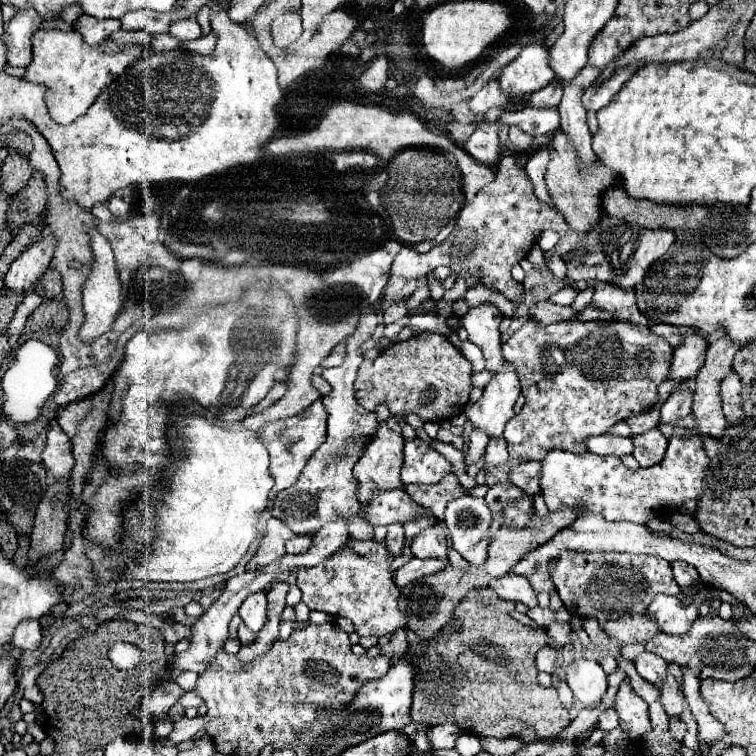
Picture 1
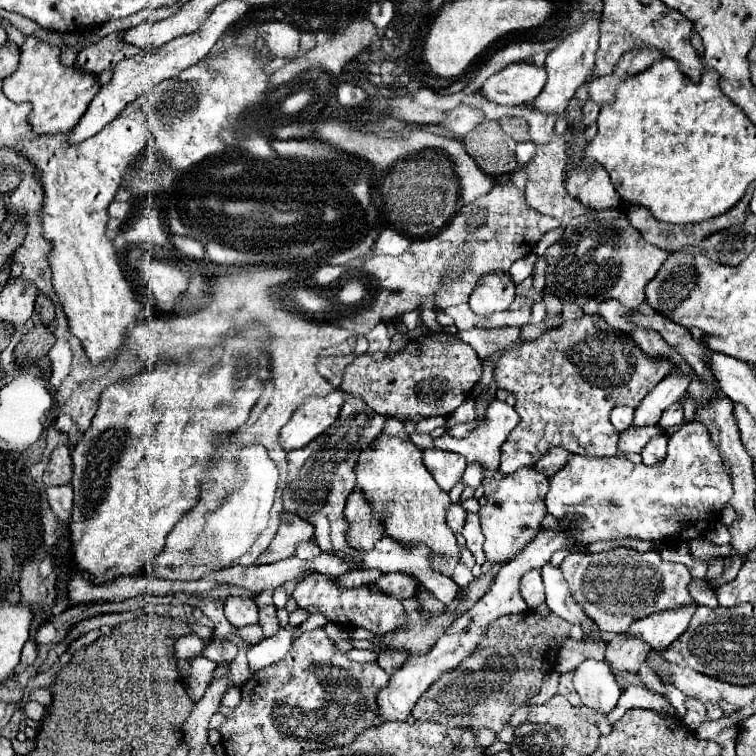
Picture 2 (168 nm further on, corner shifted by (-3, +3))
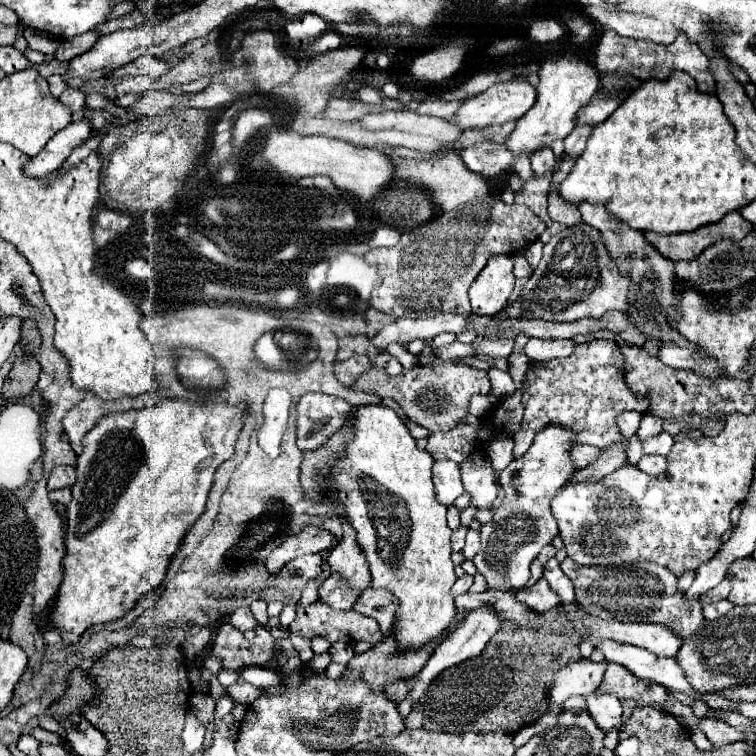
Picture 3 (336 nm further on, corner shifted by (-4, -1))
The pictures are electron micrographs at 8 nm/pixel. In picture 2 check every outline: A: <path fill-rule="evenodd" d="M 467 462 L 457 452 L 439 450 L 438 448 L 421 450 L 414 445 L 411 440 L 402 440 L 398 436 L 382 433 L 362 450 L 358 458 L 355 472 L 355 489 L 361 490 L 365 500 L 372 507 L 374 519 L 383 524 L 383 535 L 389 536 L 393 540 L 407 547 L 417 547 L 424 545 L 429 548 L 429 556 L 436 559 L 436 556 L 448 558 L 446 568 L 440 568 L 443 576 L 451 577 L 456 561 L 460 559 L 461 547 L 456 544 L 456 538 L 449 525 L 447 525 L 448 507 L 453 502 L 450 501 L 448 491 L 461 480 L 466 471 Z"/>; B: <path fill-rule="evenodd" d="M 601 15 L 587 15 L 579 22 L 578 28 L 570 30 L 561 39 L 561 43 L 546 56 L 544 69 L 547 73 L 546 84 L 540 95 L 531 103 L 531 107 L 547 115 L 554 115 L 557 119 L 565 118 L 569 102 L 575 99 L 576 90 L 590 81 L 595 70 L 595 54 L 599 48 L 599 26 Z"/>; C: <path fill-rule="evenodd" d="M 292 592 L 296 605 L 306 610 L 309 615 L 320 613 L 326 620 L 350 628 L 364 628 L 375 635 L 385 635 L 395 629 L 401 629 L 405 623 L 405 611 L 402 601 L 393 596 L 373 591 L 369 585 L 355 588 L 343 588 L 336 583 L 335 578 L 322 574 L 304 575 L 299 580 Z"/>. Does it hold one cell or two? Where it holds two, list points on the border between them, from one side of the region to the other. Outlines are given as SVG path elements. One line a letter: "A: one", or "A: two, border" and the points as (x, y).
A: two, border (423, 451), (422, 462), (424, 466), (437, 485), (447, 492)
B: one
C: one

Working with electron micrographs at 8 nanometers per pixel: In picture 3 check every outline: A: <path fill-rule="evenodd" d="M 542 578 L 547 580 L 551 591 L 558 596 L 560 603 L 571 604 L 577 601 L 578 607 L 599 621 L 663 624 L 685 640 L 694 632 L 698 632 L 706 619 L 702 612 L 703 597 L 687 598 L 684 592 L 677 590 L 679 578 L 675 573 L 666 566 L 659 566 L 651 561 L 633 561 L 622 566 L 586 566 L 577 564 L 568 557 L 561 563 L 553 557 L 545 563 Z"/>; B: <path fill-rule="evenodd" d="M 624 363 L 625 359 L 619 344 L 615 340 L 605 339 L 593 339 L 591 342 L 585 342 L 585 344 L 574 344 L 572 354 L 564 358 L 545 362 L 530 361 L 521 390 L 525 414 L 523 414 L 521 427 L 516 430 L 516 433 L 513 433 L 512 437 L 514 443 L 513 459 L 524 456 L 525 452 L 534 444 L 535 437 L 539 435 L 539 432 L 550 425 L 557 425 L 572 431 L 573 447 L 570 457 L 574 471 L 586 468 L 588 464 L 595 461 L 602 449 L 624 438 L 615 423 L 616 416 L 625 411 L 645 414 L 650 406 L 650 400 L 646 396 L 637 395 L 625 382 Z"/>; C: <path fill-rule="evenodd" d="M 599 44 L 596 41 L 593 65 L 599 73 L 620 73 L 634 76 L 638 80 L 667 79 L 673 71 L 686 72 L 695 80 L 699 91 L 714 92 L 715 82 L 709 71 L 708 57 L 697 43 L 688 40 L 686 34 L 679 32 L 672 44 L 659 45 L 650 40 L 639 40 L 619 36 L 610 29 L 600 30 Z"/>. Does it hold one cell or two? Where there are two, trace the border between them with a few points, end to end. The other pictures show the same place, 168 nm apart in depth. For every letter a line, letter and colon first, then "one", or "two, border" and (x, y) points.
A: two, border (560, 563), (560, 569), (572, 584), (576, 600)
B: two, border (573, 445), (586, 443), (601, 449)
C: one

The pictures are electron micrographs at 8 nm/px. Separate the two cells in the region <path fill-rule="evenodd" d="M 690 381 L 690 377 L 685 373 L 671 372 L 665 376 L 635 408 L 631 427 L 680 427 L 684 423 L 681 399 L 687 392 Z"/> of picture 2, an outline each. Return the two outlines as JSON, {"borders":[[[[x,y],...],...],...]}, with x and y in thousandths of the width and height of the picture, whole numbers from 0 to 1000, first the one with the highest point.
{"borders":[[[[885,493],[860,520],[852,525],[848,534],[840,540],[835,565],[851,566],[870,562],[870,554],[892,532],[901,530],[913,509],[913,499],[906,493]]],[[[901,530],[892,532],[878,546],[873,554],[870,554],[870,563],[877,567],[889,566],[890,563],[897,566],[905,560],[903,550],[903,534]]]]}

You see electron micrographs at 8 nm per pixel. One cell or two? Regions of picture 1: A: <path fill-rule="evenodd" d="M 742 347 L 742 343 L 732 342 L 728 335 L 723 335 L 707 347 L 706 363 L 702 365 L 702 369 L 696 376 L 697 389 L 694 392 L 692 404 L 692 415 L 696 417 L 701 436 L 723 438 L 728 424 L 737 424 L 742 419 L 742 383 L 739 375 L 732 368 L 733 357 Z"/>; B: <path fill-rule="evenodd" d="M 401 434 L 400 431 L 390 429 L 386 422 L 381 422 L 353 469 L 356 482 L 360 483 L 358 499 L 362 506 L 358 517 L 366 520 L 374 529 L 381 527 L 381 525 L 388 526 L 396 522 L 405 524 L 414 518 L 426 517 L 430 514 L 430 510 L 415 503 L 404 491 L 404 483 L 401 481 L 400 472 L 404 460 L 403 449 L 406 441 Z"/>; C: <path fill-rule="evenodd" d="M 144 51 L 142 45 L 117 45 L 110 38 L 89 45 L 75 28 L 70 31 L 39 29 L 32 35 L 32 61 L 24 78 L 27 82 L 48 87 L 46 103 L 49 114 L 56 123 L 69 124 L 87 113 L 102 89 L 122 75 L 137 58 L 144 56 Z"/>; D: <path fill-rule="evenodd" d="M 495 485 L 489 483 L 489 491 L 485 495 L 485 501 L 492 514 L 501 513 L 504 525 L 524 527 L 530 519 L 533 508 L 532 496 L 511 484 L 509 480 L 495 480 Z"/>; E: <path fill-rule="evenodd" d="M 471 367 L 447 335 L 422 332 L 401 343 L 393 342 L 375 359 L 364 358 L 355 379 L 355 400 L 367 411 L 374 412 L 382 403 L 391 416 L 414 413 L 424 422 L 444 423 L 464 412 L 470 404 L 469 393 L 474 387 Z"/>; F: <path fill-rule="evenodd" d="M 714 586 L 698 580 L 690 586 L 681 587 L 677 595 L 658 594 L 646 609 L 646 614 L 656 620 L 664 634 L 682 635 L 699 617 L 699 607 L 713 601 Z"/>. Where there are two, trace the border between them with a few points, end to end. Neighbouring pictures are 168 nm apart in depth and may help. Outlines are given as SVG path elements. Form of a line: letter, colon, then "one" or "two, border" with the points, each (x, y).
A: two, border (732, 368), (719, 381), (721, 410), (728, 423)
B: two, border (403, 488), (376, 491), (362, 505)
C: one
D: one
E: one
F: one

